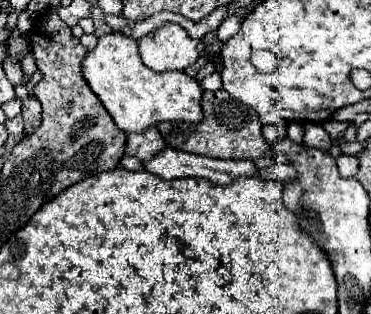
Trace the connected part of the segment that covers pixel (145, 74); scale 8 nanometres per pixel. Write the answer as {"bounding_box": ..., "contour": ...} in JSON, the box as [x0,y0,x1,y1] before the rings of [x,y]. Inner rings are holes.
{"bounding_box":[82,32,204,134],"contour":[[[110,32],[100,36],[96,48],[88,52],[82,68],[90,88],[94,90],[96,96],[100,96],[102,104],[108,108],[116,126],[126,134],[146,132],[150,126],[156,126],[160,122],[174,120],[200,124],[204,120],[202,114],[204,88],[200,80],[188,76],[184,70],[164,74],[150,70],[140,60],[136,40],[122,32]]]}

